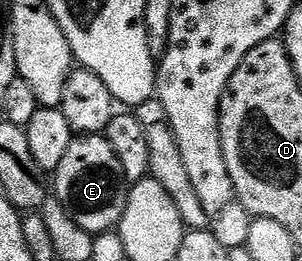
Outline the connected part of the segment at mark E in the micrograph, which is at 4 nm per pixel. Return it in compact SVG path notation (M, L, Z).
M78 135L68 147L60 167L52 173L52 193L63 207L92 234L117 230L128 203L131 182L120 167L120 159L112 149L112 143L104 135Z

